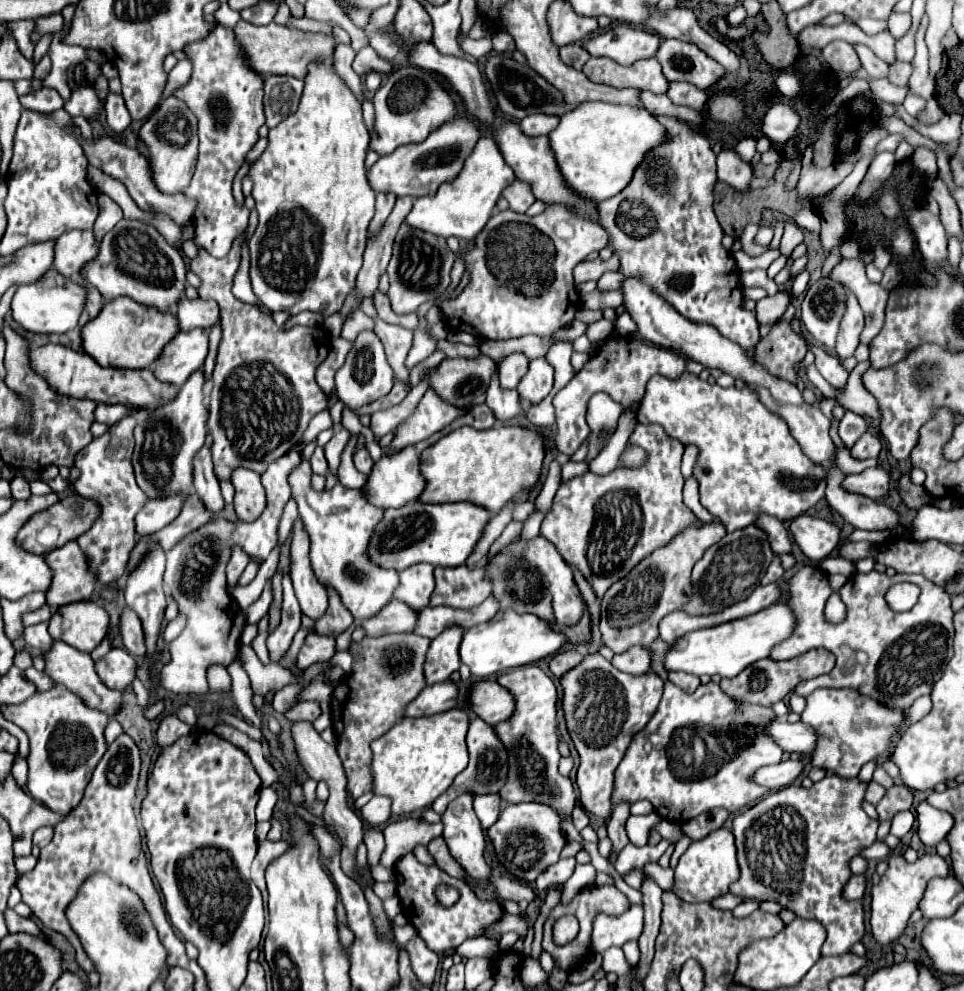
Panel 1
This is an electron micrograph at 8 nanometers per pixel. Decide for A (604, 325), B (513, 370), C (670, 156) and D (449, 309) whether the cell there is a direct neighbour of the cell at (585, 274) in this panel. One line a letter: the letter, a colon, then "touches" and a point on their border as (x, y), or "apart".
A: apart
B: apart
C: touches (618, 260)
D: touches (573, 270)

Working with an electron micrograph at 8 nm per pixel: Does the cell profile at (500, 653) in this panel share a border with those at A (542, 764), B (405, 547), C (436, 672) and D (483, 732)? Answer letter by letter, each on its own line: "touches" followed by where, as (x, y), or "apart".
A: touches (515, 667)
B: apart
C: touches (459, 646)
D: apart

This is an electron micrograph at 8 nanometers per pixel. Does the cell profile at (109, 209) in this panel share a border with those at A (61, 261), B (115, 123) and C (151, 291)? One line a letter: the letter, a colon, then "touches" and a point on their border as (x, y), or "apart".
A: touches (96, 235)
B: apart
C: touches (111, 228)

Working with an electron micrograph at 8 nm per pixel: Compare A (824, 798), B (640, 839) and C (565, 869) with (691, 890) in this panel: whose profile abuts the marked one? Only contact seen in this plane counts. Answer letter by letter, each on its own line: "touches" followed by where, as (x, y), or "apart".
A: touches (736, 857)
B: apart
C: apart

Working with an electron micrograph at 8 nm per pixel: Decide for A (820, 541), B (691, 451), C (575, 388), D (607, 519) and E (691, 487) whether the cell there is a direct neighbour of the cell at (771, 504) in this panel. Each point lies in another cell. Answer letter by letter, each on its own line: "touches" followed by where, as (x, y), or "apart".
A: touches (800, 515)
B: touches (697, 456)
C: touches (649, 380)
D: touches (664, 430)
E: touches (700, 501)

